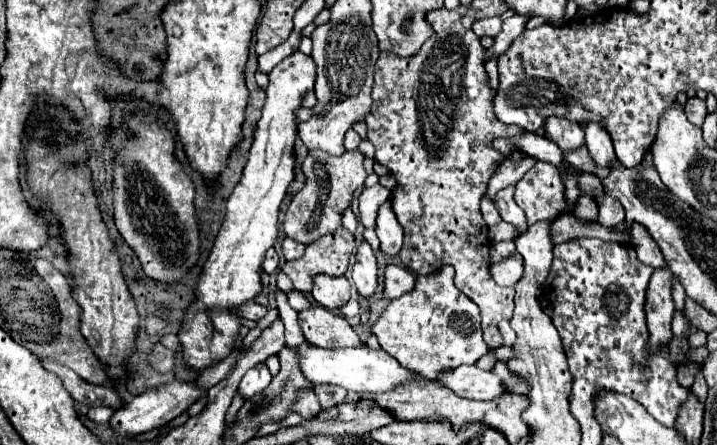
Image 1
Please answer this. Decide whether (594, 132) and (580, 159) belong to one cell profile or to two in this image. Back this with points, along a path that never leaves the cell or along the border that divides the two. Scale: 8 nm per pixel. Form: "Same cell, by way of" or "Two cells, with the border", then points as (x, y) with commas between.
Two cells, with the border (585, 146), (587, 146), (588, 148), (590, 157), (595, 161), (596, 167), (608, 170)

